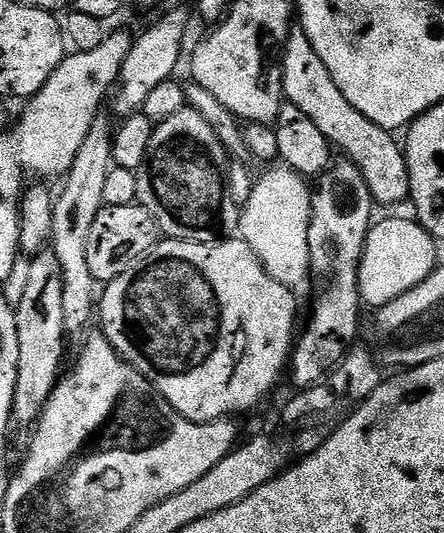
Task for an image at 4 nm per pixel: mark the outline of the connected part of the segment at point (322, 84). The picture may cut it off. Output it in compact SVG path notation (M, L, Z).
M299 26L294 27L285 40L281 54L283 70L284 99L288 103L299 106L319 131L327 138L344 159L349 160L363 174L367 182L367 190L371 190L374 201L381 204L401 204L410 199L409 167L405 161L402 145L392 131L375 126L347 98L343 98L343 90L335 86L331 78L331 70L323 66L323 58L315 54L315 46L311 46L309 35Z

